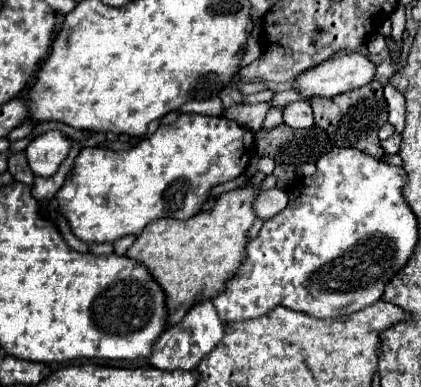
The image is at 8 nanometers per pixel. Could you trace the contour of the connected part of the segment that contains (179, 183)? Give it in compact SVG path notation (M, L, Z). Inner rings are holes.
M182 114L172 126L160 126L150 138L142 140L140 144L136 144L136 146L132 146L128 150L114 152L114 150L104 150L104 148L84 148L74 160L74 172L72 172L70 180L66 180L66 184L58 192L58 204L60 204L66 220L70 222L72 232L84 242L114 242L114 240L118 240L118 238L122 238L126 234L136 234L138 236L152 220L158 220L158 218L192 218L194 214L198 214L202 202L206 200L206 196L210 192L210 188L216 186L216 184L230 182L230 180L238 178L246 170L246 166L248 166L250 158L254 156L254 152L256 152L256 148L254 148L254 132L250 132L248 128L236 124L234 120L228 120L224 116L214 118L214 116L202 116L202 114Z

